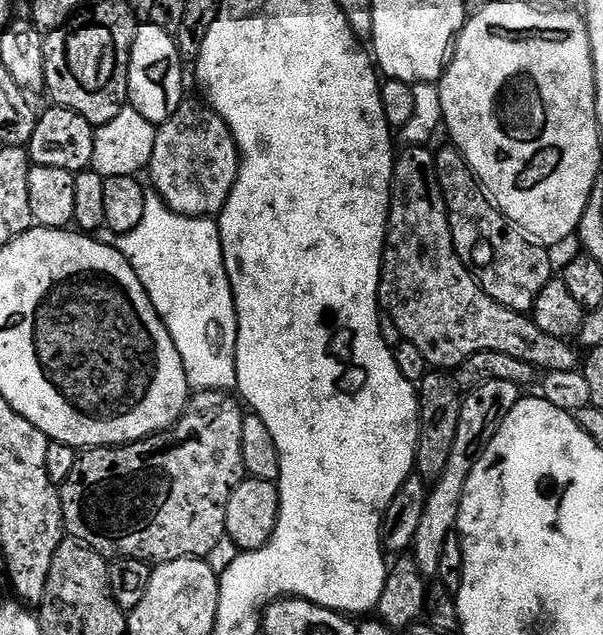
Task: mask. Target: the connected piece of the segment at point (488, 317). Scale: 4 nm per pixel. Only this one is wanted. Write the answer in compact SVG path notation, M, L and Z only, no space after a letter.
M412 145L403 148L397 154L394 163L394 184L390 190L390 220L386 230L386 247L382 255L382 278L378 284L378 304L381 312L388 318L392 324L398 328L398 337L403 341L411 341L416 343L416 348L424 354L427 366L433 367L438 371L454 371L459 365L472 355L476 355L480 351L500 351L513 355L516 359L524 359L524 363L533 365L535 370L551 373L552 371L572 371L578 369L580 365L580 357L578 361L578 353L570 346L571 342L564 337L556 335L548 335L548 331L540 331L540 327L536 327L536 323L527 314L517 313L508 307L504 307L500 303L496 303L496 299L492 299L482 290L482 286L478 284L477 279L470 274L470 268L460 259L460 255L454 246L452 239L452 231L450 230L450 220L448 219L448 211L446 210L446 200L442 194L442 188L438 182L438 172L436 171L436 159L434 153L429 148Z

